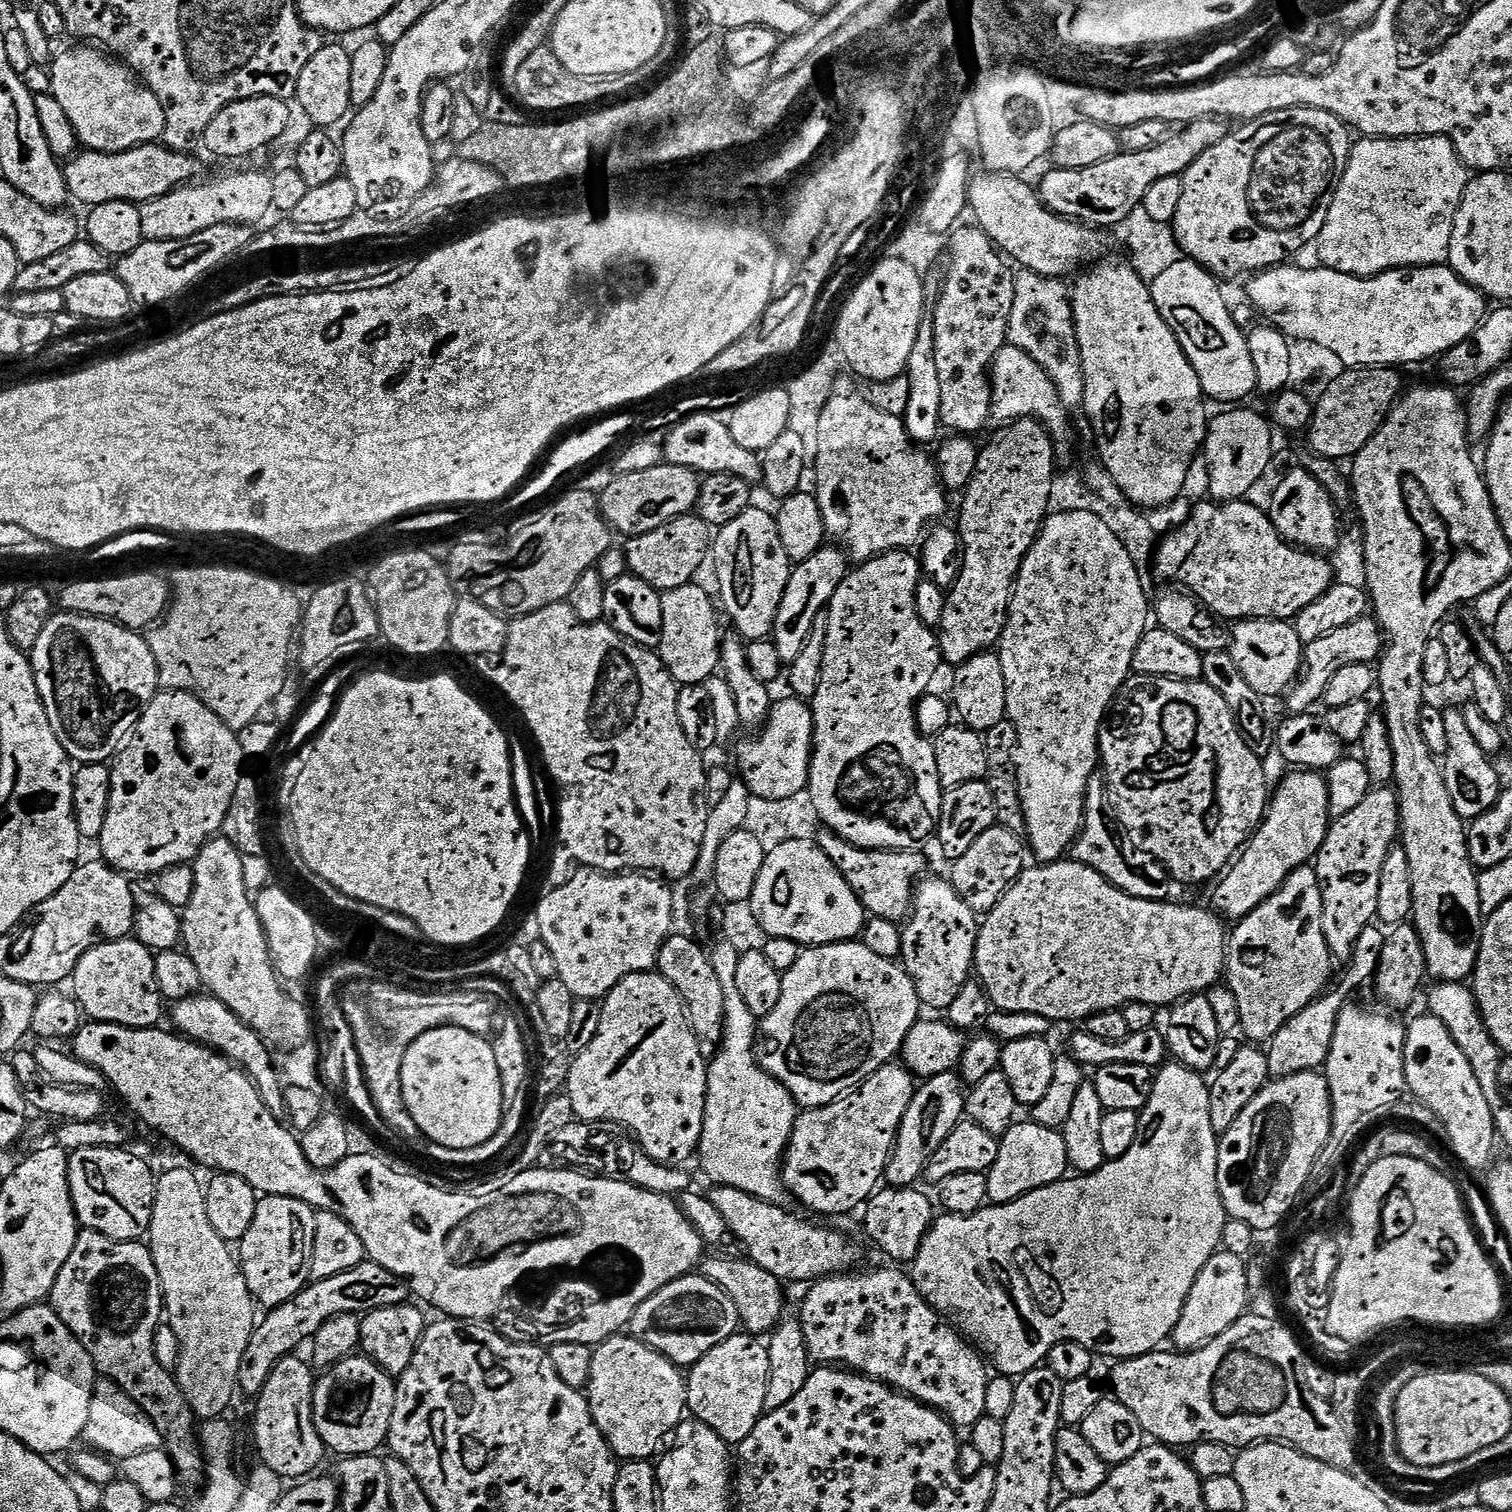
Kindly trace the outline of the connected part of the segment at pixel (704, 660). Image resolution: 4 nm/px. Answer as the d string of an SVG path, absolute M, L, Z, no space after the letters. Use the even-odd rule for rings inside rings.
M693 582L686 586L678 586L674 590L663 593L660 601L662 602L662 638L658 655L666 666L666 670L676 681L677 685L702 684L712 676L717 675L721 667L720 646L722 641L722 631L720 632L720 620L716 617L718 604L704 588L699 588L699 583Z

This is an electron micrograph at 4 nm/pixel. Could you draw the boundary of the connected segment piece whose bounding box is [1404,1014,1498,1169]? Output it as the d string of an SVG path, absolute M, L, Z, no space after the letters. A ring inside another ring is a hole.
M1423 1015L1406 1028L1404 1061L1407 1091L1438 1114L1444 1127L1443 1135L1452 1139L1453 1157L1456 1155L1468 1168L1487 1169L1493 1163L1492 1151L1496 1144L1498 1146L1498 1137L1486 1094L1482 1094L1474 1066L1470 1066L1448 1027L1437 1016Z

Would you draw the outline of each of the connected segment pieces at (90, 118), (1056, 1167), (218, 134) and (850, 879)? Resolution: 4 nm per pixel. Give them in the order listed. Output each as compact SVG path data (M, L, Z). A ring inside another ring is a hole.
M78 46L64 52L51 61L52 88L50 94L66 110L66 118L76 131L77 141L85 149L94 152L125 152L137 148L139 144L150 144L159 141L164 135L164 111L158 98L147 84L141 82L119 59L105 54L92 46Z
M1017 1122L1006 1135L999 1137L999 1142L998 1158L986 1173L988 1199L993 1205L1009 1204L1069 1175L1070 1165L1063 1131L1031 1122Z
M256 96L236 102L230 102L206 126L202 137L205 144L216 156L224 160L240 160L243 156L252 156L263 150L267 144L272 144L288 128L292 120L289 101L276 97Z
M827 830L819 833L818 843L830 862L834 862L842 878L846 878L850 890L854 890L854 894L860 899L865 913L878 920L904 922L909 919L914 908L914 885L925 875L924 852L886 852L859 848Z

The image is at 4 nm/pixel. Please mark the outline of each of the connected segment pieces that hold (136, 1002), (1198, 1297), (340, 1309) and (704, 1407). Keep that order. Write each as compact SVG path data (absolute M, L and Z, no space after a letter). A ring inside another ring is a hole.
M135 938L127 940L108 940L105 944L94 946L78 962L70 977L74 999L93 1021L102 1024L121 1024L123 1028L155 1028L161 1023L160 1011L166 1007L166 1001L160 995L156 977L156 956L151 948Z
M1218 1250L1206 1262L1204 1269L1198 1274L1194 1286L1184 1304L1184 1312L1176 1324L1174 1333L1175 1347L1180 1350L1200 1348L1221 1336L1234 1322L1241 1320L1250 1308L1248 1291L1249 1265L1245 1257L1235 1256L1227 1250Z
M371 1262L359 1264L325 1280L309 1283L308 1287L294 1298L271 1309L267 1313L268 1317L253 1327L252 1337L242 1354L238 1370L239 1391L245 1392L251 1398L260 1396L276 1364L284 1357L291 1357L304 1339L307 1341L315 1337L316 1333L322 1330L322 1326L334 1316L360 1316L379 1308L406 1304L409 1300L410 1289L407 1280Z
M737 1334L726 1342L714 1346L705 1354L697 1364L691 1365L686 1376L688 1390L687 1411L696 1420L712 1427L729 1446L738 1446L754 1430L754 1426L764 1415L764 1403L766 1402L767 1384L771 1374L770 1358L767 1347L759 1344L757 1337L752 1334Z

